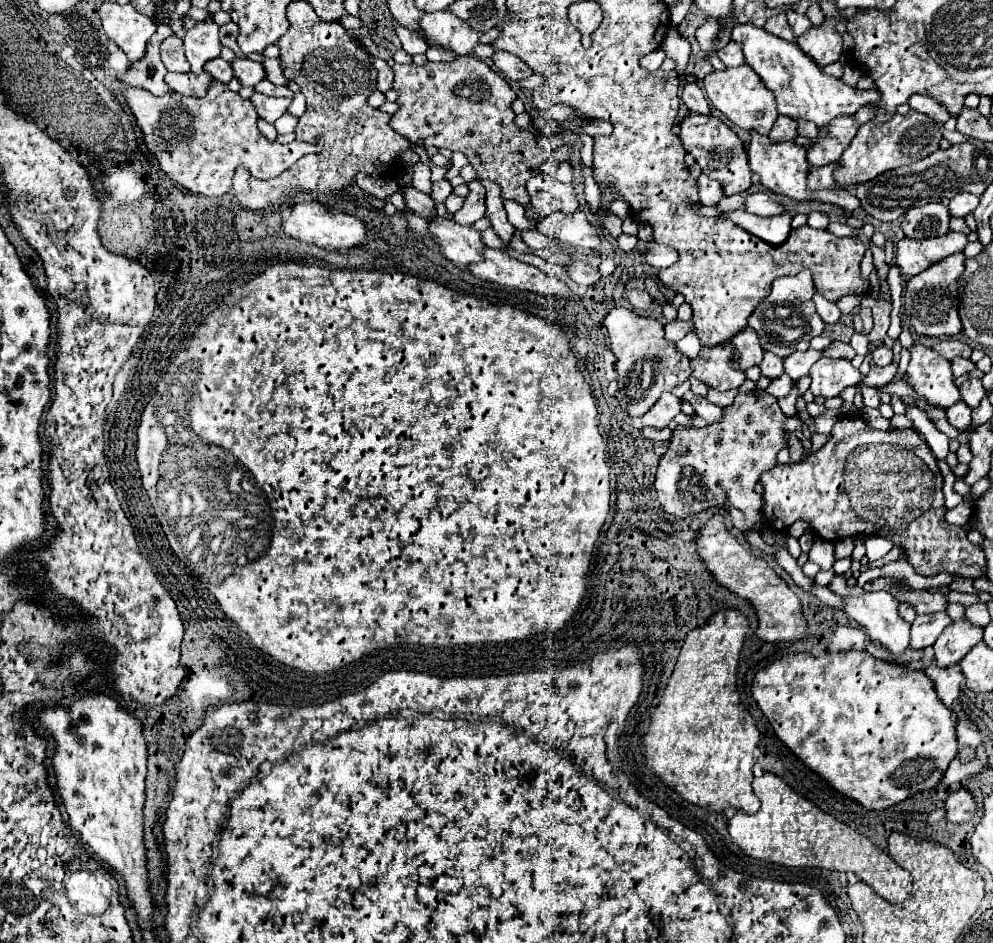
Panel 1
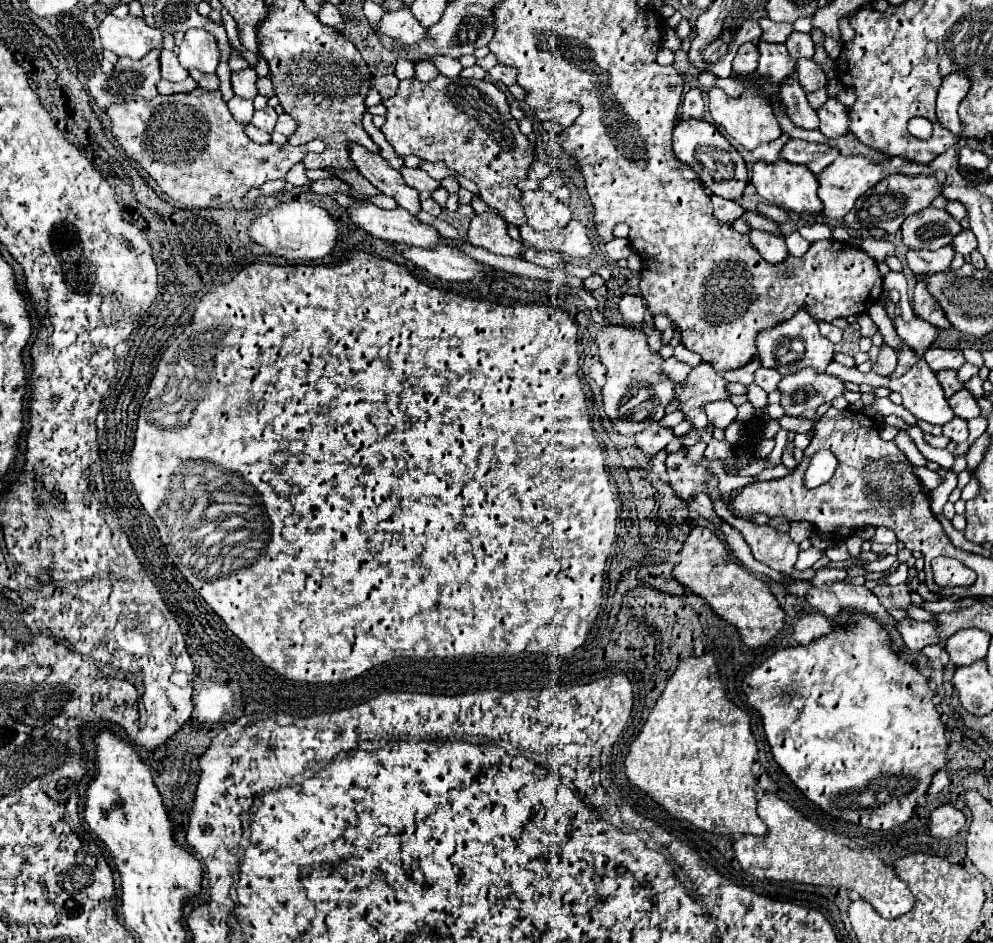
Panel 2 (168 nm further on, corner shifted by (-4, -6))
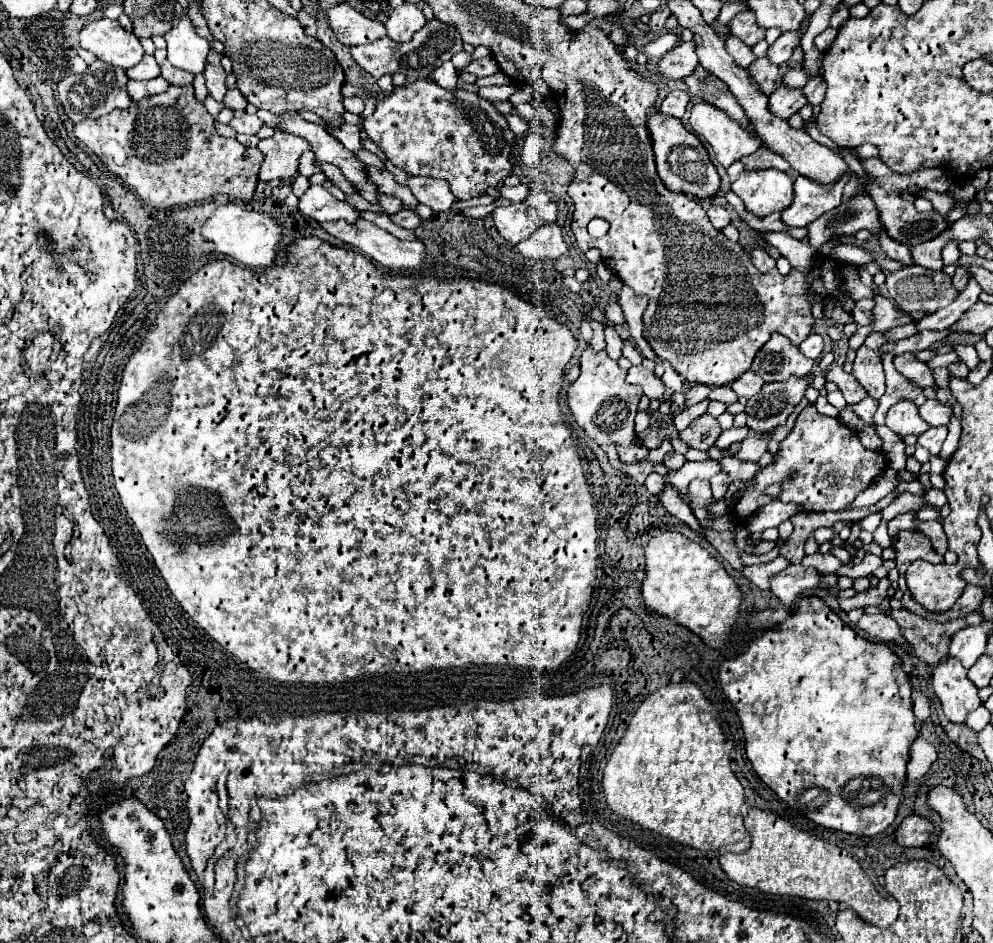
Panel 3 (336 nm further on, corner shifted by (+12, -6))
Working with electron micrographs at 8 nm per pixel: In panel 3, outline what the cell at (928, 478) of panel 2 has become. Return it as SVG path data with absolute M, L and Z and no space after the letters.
M884 469L884 473L880 473L874 481L872 481L872 485L864 491L864 493L860 493L850 505L848 505L848 509L860 509L860 507L870 507L870 505L874 505L874 503L878 503L882 497L886 497L888 493L892 493L894 491L894 485L898 483L898 477L896 477L896 471L894 469Z

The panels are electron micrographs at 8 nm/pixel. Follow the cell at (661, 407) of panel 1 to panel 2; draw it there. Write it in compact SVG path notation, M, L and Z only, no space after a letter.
M648 423L648 427L636 435L636 445L642 451L654 455L662 451L672 439L674 439L674 433L670 427L662 427L660 423Z

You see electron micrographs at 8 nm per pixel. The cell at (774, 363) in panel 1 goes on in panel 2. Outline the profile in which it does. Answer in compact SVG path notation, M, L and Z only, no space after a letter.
M760 367L760 369L756 371L756 375L754 375L754 383L760 385L766 393L772 393L772 391L778 387L780 379L782 379L782 375L780 375L778 371L764 369L764 367Z

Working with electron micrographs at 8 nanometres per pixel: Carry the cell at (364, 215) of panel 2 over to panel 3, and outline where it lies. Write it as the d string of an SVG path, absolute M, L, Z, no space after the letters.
M312 185L300 199L296 209L316 221L348 221L354 223L358 219L358 211L344 203L338 201L330 191L326 191L322 185Z

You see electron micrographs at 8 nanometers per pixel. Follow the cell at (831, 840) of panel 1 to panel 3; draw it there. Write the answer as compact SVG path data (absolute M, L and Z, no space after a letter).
M750 809L744 819L744 827L752 837L752 849L740 855L720 855L720 867L738 885L772 895L840 901L846 903L860 919L876 927L890 927L896 921L898 903L888 893L880 891L870 879L866 879L862 867L838 845L826 843L806 831L800 831L786 819L762 809Z

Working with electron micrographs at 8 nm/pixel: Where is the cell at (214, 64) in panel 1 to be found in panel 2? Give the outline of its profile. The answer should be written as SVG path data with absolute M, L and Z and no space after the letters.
M192 69L192 71L190 71L190 77L192 77L202 89L206 89L206 91L216 91L216 89L220 87L220 79L218 79L216 73L200 73L200 71Z

